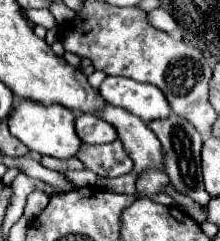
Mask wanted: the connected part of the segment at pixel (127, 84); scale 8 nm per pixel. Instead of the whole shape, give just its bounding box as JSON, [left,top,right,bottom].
[100,77,170,123]

